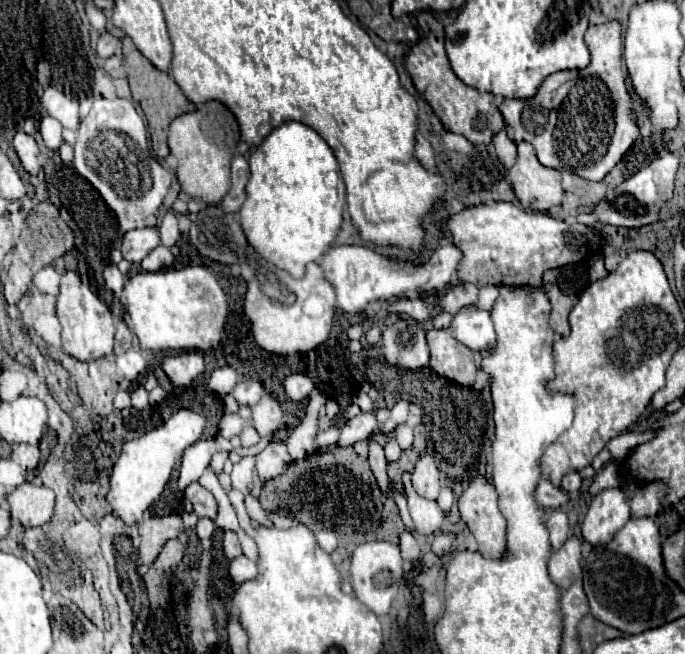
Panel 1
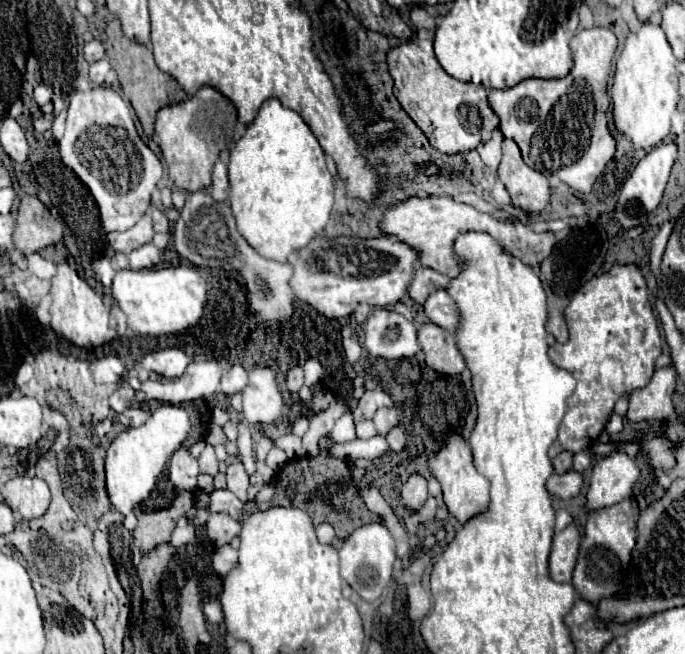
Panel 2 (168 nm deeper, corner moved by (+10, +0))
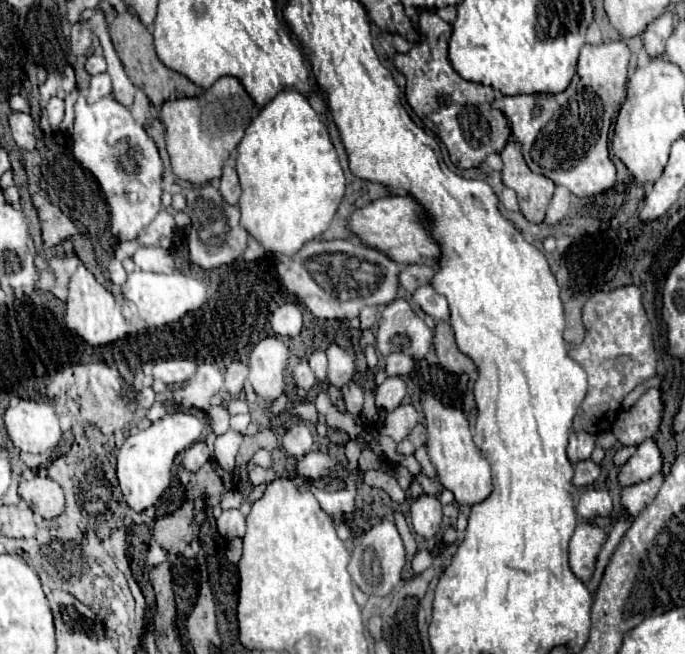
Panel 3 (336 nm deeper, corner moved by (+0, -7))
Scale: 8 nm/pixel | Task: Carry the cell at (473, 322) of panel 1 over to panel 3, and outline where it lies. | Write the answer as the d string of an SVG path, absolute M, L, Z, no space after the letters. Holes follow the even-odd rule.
M421 285L413 291L413 301L427 313L431 315L435 321L439 319L449 319L449 307L447 307L447 299L443 295L439 295L431 285Z

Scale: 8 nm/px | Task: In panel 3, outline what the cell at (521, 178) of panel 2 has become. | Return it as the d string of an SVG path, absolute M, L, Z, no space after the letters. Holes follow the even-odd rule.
M507 143L501 151L503 159L503 183L517 193L521 213L531 223L541 223L545 219L547 205L551 201L555 183L543 175L533 173L521 155L519 143Z

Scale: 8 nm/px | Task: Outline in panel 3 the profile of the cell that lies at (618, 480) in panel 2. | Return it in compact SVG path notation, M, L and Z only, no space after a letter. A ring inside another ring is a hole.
M645 439L637 451L631 455L631 459L623 465L621 473L619 473L619 485L633 485L639 481L649 479L651 475L659 473L663 467L663 457L661 451L657 447L657 443L653 439Z

